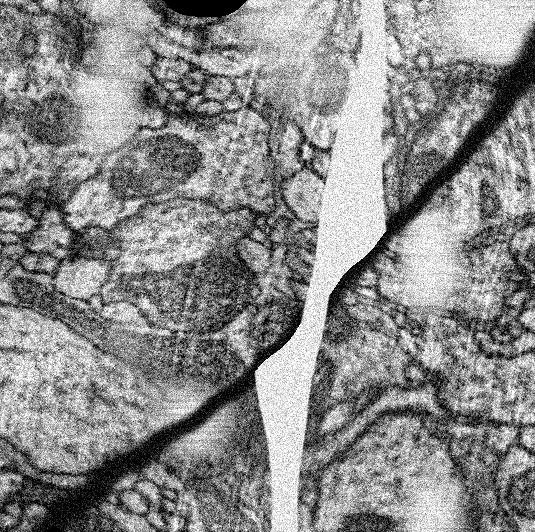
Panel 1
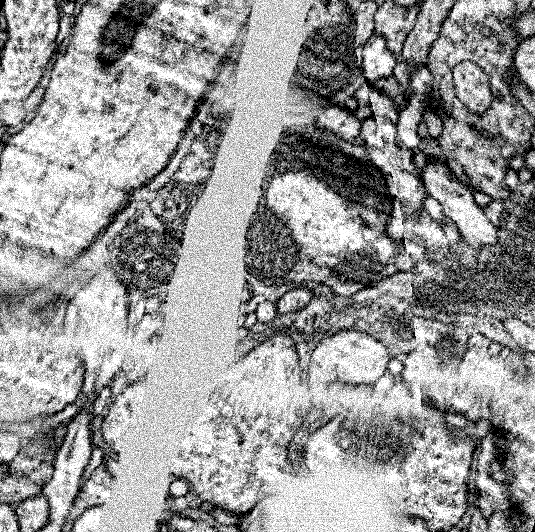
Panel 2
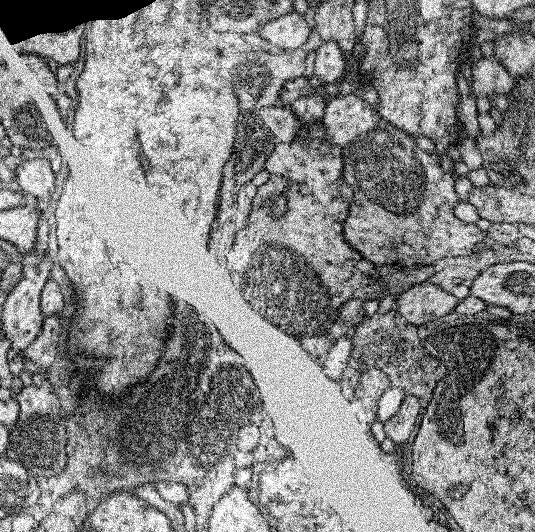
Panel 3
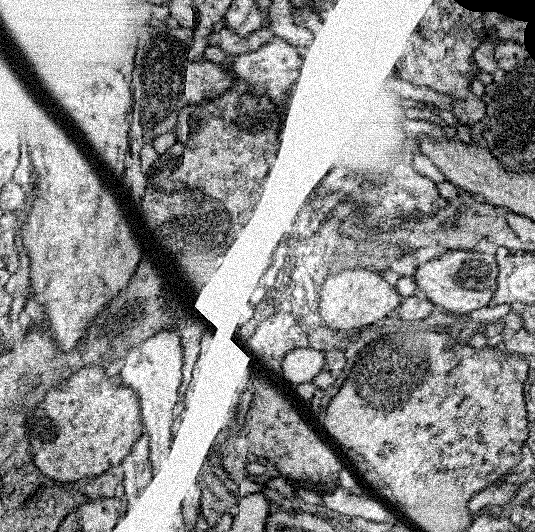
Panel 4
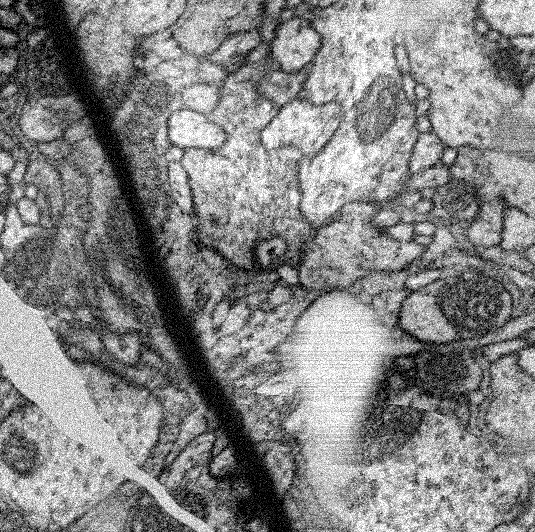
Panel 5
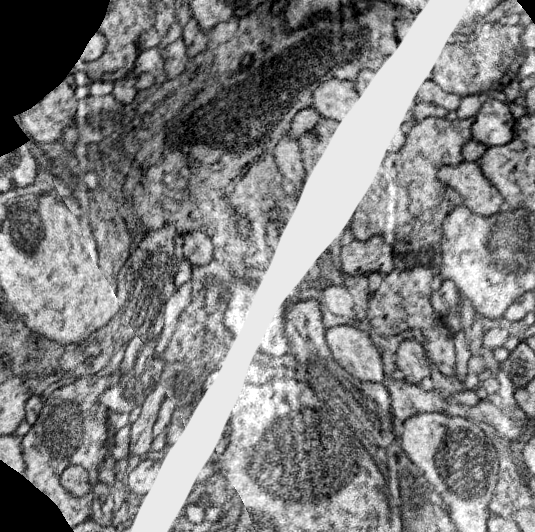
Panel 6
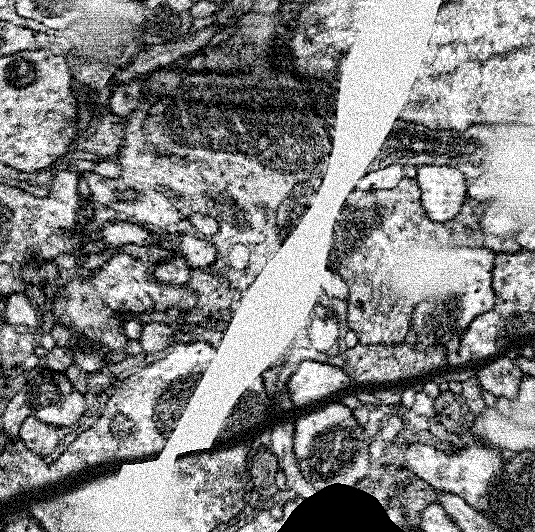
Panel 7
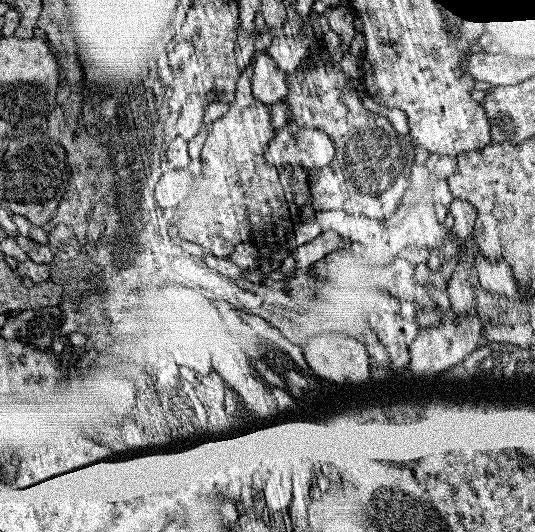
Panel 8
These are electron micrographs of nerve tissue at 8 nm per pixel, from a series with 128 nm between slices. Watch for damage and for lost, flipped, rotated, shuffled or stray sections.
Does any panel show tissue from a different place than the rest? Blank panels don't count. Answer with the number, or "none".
none

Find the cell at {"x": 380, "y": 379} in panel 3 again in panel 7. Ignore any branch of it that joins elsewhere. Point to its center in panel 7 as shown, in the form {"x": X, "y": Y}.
{"x": 129, "y": 287}

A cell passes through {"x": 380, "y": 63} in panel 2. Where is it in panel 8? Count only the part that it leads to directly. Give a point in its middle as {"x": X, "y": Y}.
{"x": 269, "y": 81}

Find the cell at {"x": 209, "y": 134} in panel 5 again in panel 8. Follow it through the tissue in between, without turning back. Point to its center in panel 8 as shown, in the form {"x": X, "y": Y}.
{"x": 172, "y": 190}

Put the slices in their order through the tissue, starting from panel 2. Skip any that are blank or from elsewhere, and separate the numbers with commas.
2, 4, 3, 1, 7, 5, 6, 8

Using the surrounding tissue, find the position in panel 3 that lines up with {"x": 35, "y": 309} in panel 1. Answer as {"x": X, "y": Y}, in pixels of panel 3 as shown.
{"x": 234, "y": 138}

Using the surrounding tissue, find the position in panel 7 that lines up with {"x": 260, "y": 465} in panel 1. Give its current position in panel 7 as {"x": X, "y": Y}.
{"x": 128, "y": 72}

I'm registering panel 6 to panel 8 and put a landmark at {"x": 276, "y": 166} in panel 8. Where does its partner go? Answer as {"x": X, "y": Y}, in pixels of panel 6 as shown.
{"x": 449, "y": 177}

